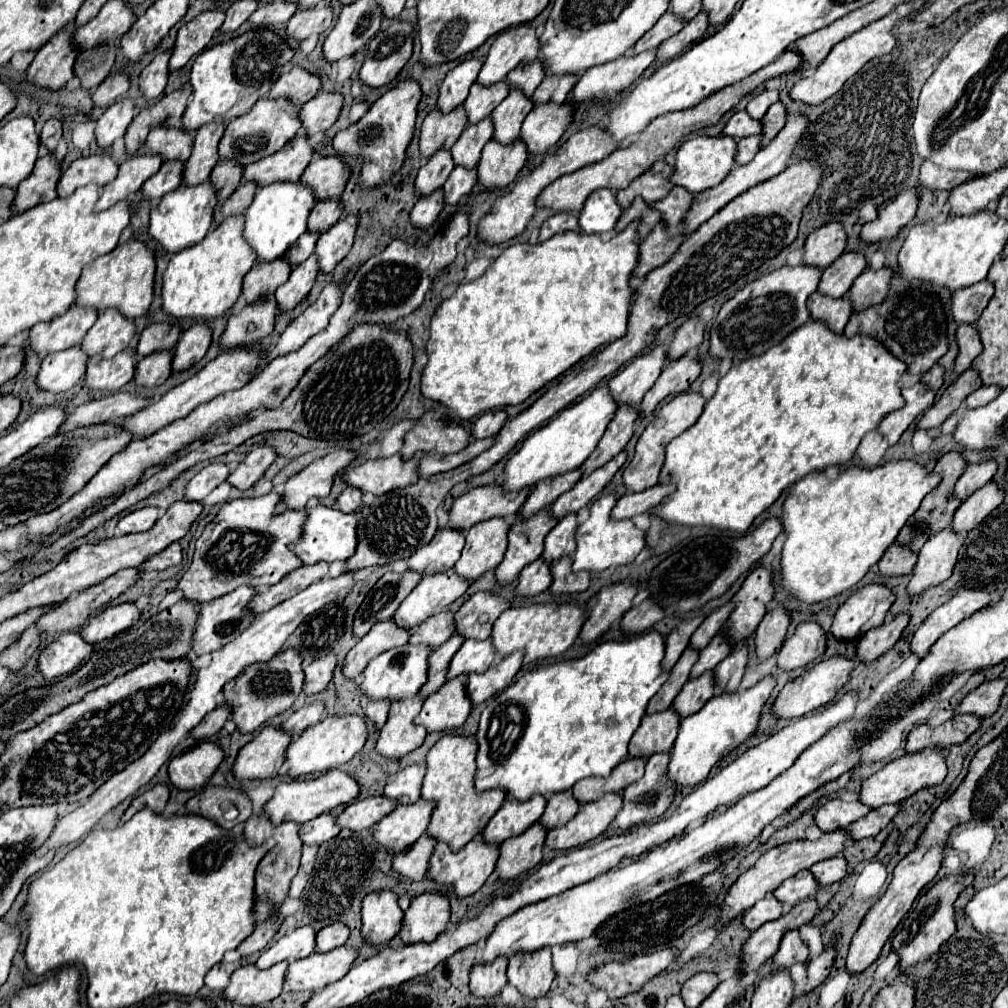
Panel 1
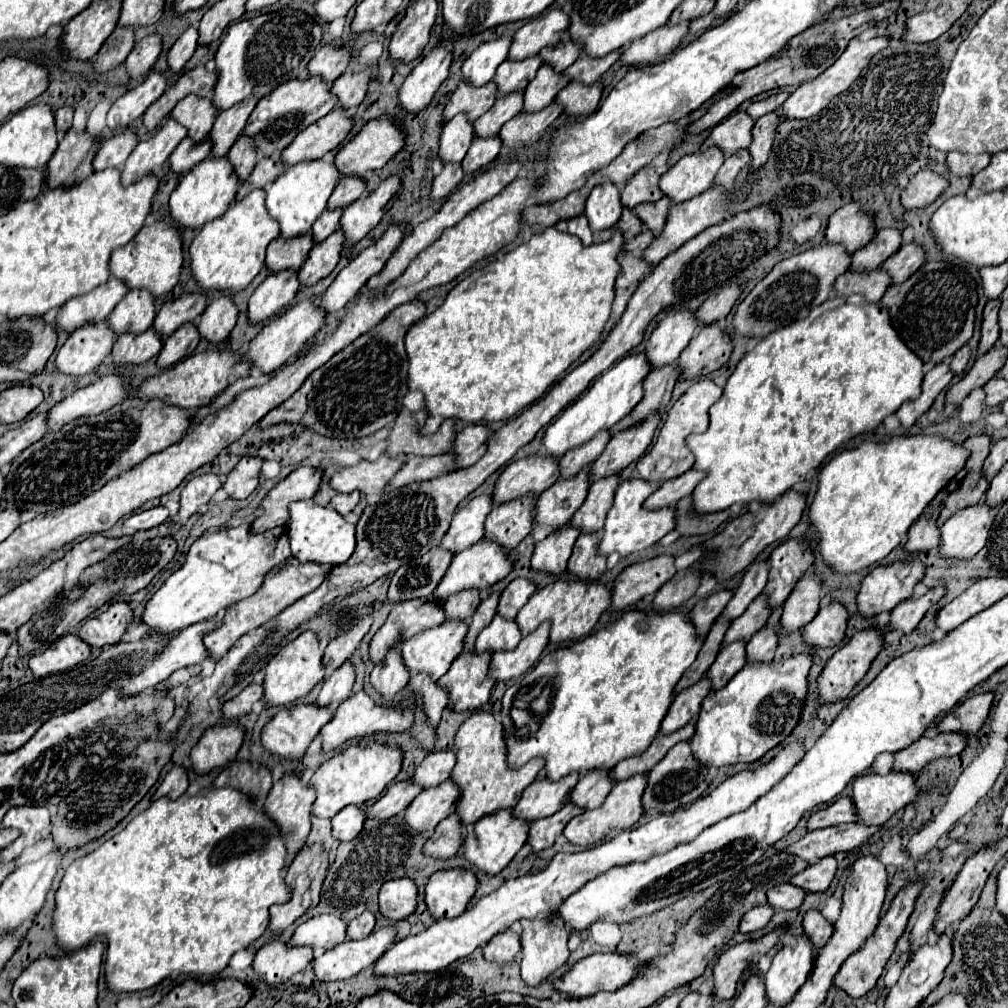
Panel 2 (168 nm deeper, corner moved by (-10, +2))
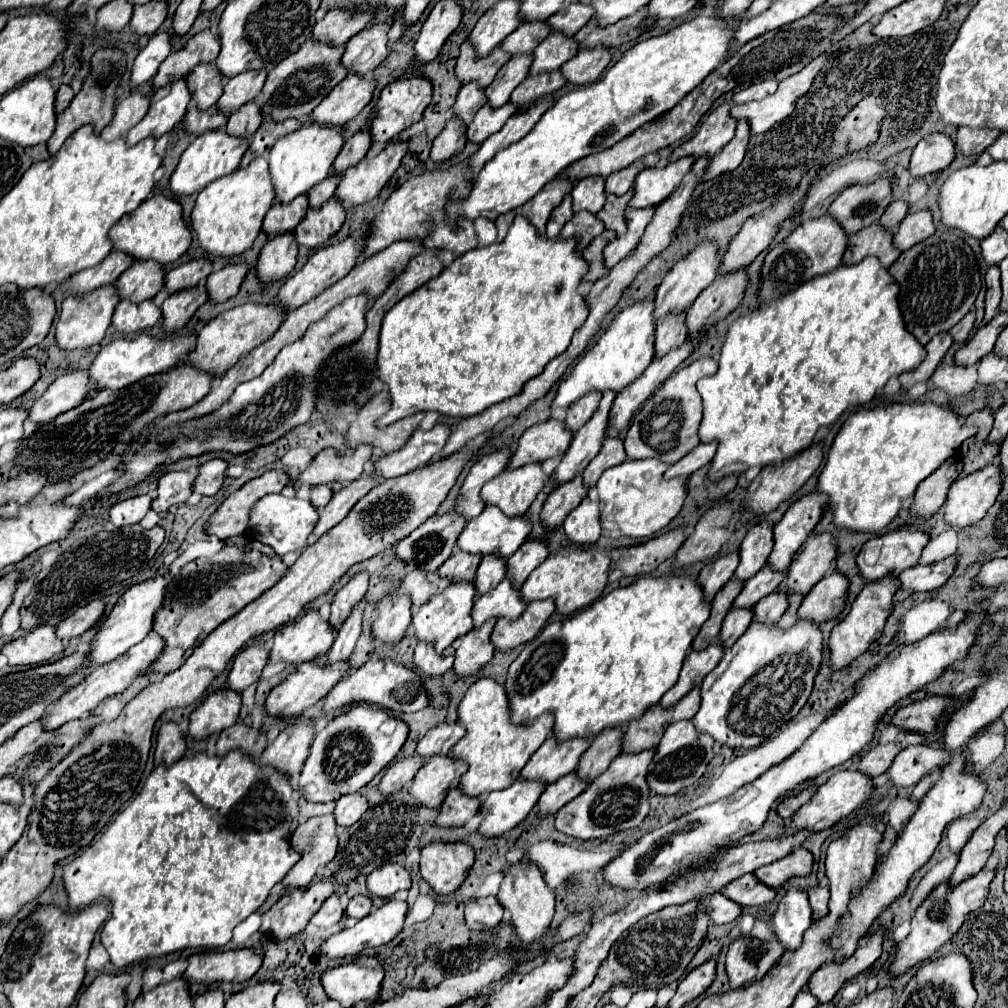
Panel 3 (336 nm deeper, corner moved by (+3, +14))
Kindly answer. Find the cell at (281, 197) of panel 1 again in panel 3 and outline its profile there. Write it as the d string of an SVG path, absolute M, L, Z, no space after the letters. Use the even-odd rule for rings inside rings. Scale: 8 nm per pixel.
M306 122L298 130L282 136L270 150L270 174L276 188L276 200L290 202L296 196L308 192L312 186L316 186L320 180L324 180L338 156L338 152L344 146L342 128L332 124L318 124L318 122Z

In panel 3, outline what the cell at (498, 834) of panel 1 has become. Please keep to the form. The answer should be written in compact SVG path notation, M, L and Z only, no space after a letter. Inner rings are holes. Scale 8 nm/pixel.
M548 738L538 752L532 754L520 776L526 780L542 780L544 784L554 782L578 766L580 756L588 750L590 742L592 740L568 740L568 744L556 744L556 740Z

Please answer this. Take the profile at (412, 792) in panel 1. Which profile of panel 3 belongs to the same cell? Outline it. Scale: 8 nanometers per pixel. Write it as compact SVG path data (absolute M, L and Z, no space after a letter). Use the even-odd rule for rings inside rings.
M444 722L426 732L426 736L420 740L416 754L428 760L434 754L448 754L454 744L464 736L464 726L460 722Z

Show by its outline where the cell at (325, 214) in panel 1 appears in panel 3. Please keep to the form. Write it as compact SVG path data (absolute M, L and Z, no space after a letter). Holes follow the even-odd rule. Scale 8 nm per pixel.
M362 128L352 138L348 138L346 144L344 144L344 148L340 150L336 162L334 162L334 172L344 172L346 168L358 164L366 156L370 144L372 144L370 128Z

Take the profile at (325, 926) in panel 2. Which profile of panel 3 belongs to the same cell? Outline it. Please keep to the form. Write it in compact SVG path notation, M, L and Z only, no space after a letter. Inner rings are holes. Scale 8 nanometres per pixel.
M332 894L324 904L322 908L318 910L318 914L314 916L316 920L316 926L322 926L322 928L330 928L332 924L336 924L344 914L344 906L342 906L342 898L338 894Z

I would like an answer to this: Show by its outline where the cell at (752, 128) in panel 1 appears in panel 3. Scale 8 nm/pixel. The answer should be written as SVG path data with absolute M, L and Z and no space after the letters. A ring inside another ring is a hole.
M722 104L712 114L706 116L700 130L688 142L672 150L668 160L674 162L684 156L692 158L714 156L732 140L734 130L736 130L736 120L730 116L730 104Z

